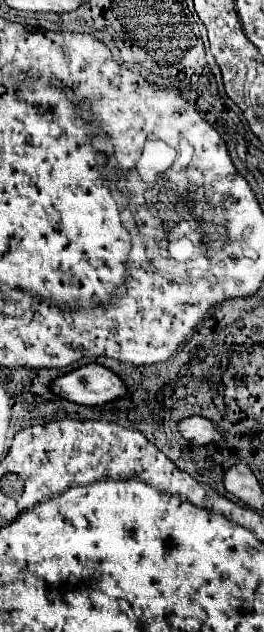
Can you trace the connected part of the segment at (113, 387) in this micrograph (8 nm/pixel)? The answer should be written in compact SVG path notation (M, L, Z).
M83 365L51 383L51 391L79 405L105 405L121 399L127 391L125 383L103 365Z

